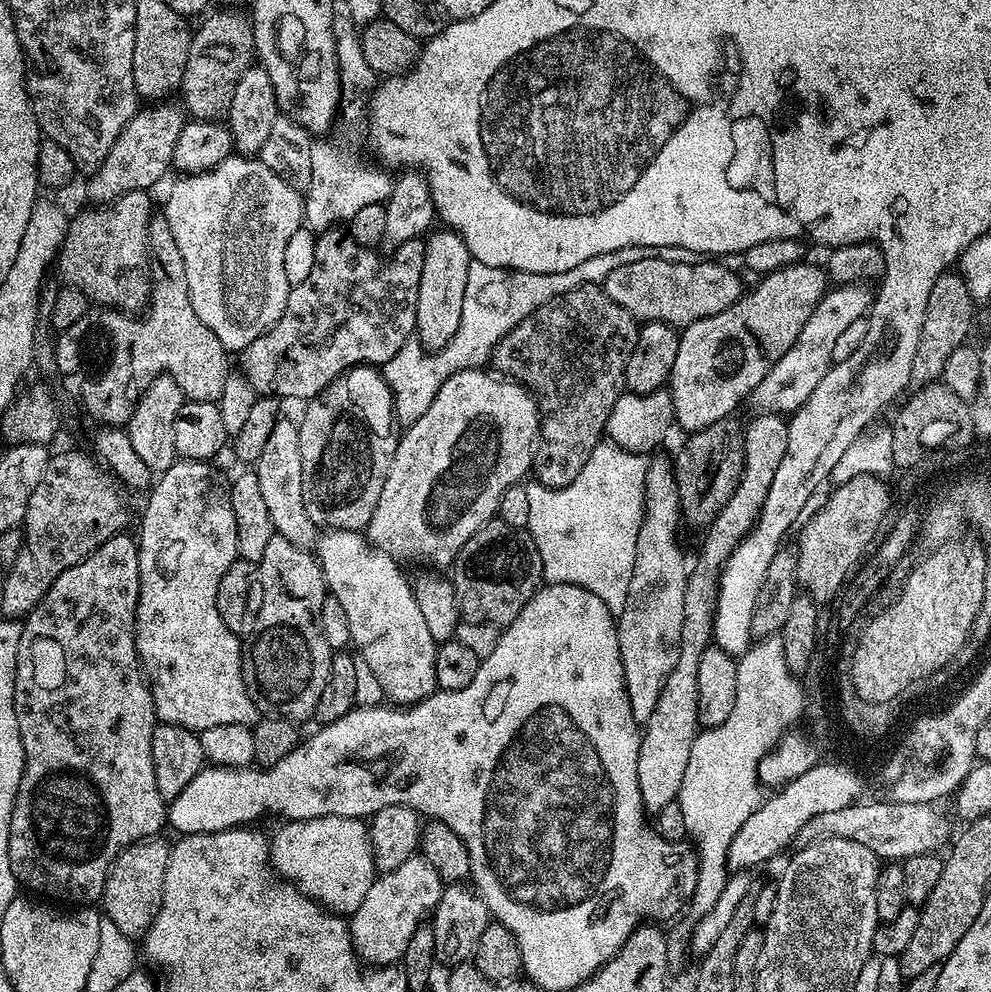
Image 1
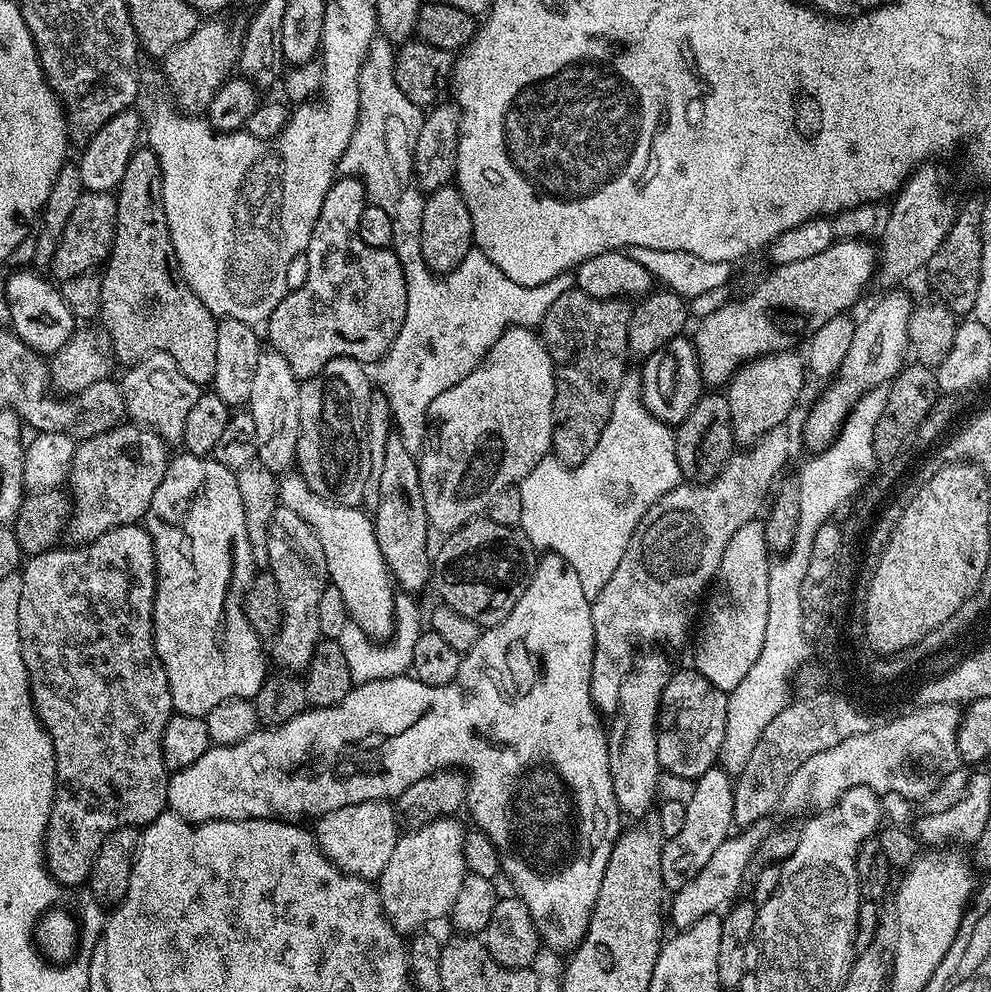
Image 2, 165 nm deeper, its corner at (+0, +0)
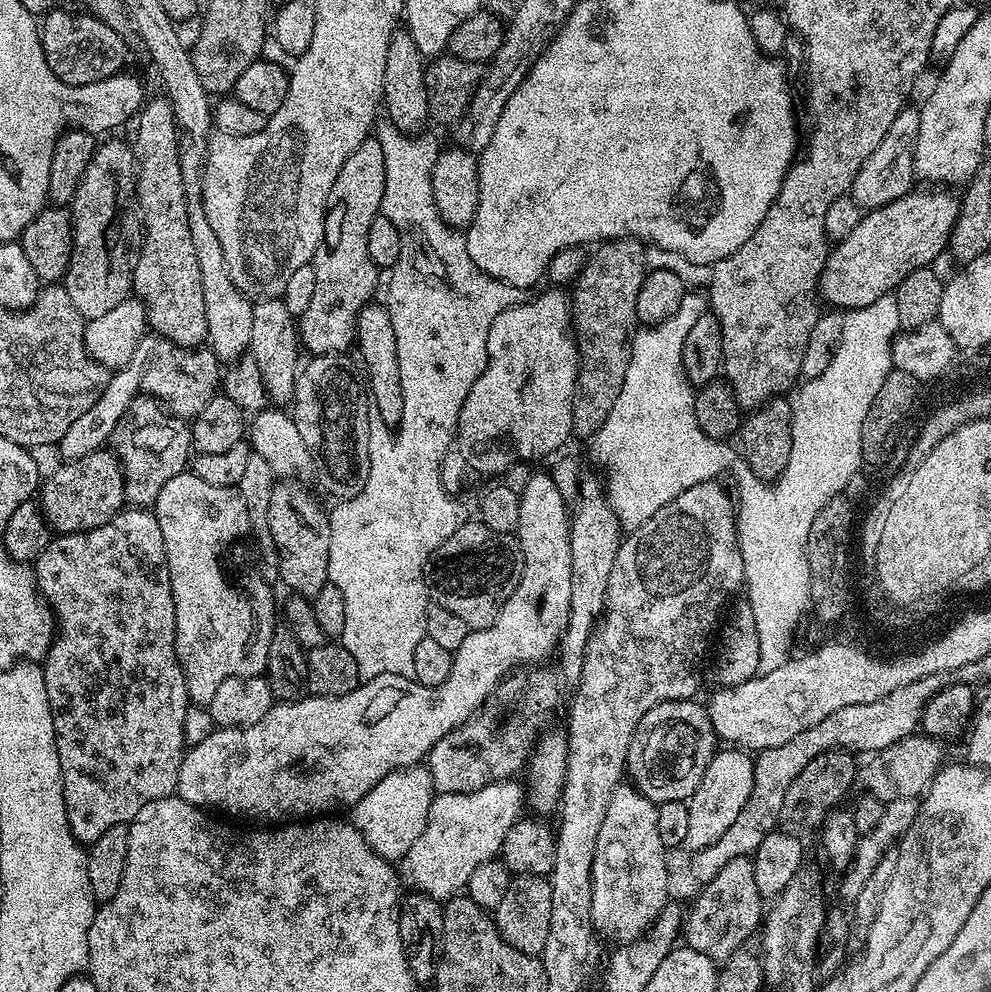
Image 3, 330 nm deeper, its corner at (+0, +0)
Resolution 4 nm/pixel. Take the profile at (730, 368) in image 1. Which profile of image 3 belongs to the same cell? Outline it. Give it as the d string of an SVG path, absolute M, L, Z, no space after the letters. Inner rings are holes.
M920 186L886 206L865 211L858 226L854 226L854 231L846 234L846 238L839 241L828 253L828 261L822 270L818 285L823 303L836 310L870 306L870 302L878 302L878 298L895 293L906 274L935 265L935 260L943 252L945 255L948 240L960 213L960 200L948 192L951 191L940 186Z

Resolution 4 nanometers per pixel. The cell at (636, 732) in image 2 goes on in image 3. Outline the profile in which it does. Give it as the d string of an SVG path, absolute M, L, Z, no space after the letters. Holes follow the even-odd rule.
M621 782L616 787L614 794L610 796L610 806L606 806L606 819L602 821L602 831L598 834L598 846L594 850L594 866L592 867L592 902L590 910L592 914L592 926L597 933L600 932L608 940L613 940L613 945L635 944L652 927L652 923L662 914L664 907L670 903L668 896L668 856L662 838L658 838L658 810L654 801L646 798L639 788L628 782Z

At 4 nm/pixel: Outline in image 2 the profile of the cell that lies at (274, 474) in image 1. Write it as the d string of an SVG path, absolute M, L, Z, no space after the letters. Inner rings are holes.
M271 350L261 351L258 366L254 369L254 383L250 386L250 398L247 411L254 418L254 427L258 430L257 460L262 461L270 470L284 474L295 465L300 419L298 418L298 398L301 381L290 370L290 364L282 354Z

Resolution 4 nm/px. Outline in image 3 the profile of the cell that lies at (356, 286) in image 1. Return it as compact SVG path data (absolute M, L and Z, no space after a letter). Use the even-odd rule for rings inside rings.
M369 138L366 140L363 140L363 142L360 143L358 146L358 150L354 150L354 154L350 154L350 158L346 158L346 162L342 166L342 170L338 170L338 178L334 182L334 186L332 189L328 192L328 212L324 215L324 241L320 243L318 246L318 250L316 251L315 256L312 258L311 266L314 270L314 275L315 275L315 289L314 289L314 294L310 299L310 306L308 306L305 310L304 313L300 314L298 316L298 335L300 338L300 342L303 348L303 351L305 353L311 354L312 356L327 356L329 354L344 354L347 353L349 350L347 349L348 347L353 347L355 338L356 338L356 319L358 318L358 314L365 308L366 305L373 303L374 297L372 296L376 292L376 283L379 282L381 273L378 271L376 264L372 261L370 258L370 250L366 250L366 234L370 234L370 222L374 222L374 218L376 216L381 215L380 207L382 206L382 194L386 190L386 162L382 158L382 146L379 144L378 141L376 141L375 138Z

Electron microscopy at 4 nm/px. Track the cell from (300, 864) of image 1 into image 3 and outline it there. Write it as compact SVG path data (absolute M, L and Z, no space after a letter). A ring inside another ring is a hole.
M427 767L399 768L386 774L386 778L382 778L382 782L374 786L374 790L370 790L359 802L351 805L350 822L360 831L362 838L366 838L370 850L378 853L383 860L399 862L404 859L410 846L418 842L422 830L426 830L433 799L432 776Z

